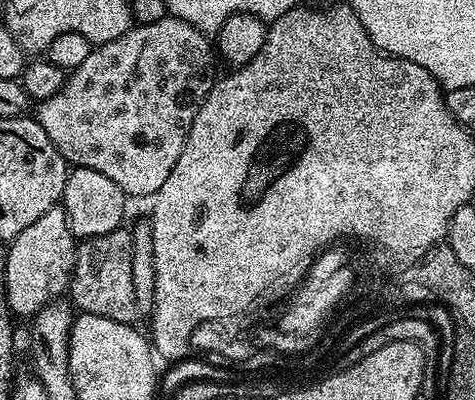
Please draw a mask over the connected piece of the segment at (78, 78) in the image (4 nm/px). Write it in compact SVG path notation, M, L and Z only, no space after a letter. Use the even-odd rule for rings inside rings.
M173 17L152 21L152 25L131 26L130 30L116 37L116 41L97 44L88 53L88 58L67 74L60 93L37 104L38 124L44 133L48 133L52 145L56 145L67 164L104 173L104 177L116 181L128 197L152 197L160 185L168 181L172 165L180 161L192 121L214 88L216 51L211 40L209 43L206 39L209 38L203 32Z

